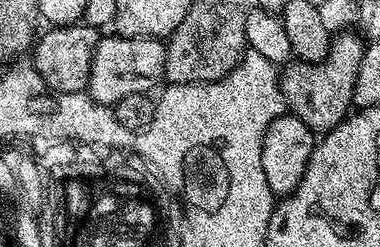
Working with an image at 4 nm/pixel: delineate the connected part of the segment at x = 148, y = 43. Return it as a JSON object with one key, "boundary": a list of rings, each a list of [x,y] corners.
{"boundary":[[[114,34],[104,35],[95,47],[86,91],[95,103],[108,106],[113,106],[128,94],[150,93],[151,87],[163,80],[166,53],[164,41],[159,38],[150,36],[125,38]]]}

